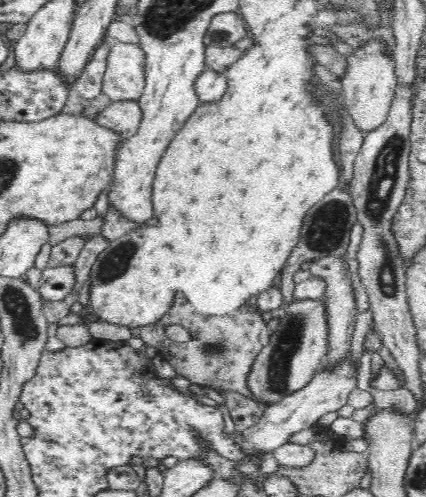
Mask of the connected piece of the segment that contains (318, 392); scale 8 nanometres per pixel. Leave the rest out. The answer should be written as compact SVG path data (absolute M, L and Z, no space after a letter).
M347 357L336 369L332 371L318 372L304 388L298 392L284 396L280 402L263 407L263 411L252 426L238 428L231 434L232 442L243 454L243 459L231 461L231 468L237 472L239 478L250 480L255 476L262 462L264 454L273 454L281 444L289 441L292 436L306 428L318 423L318 418L328 412L338 412L340 408L348 404L348 394L357 387L358 371L355 364Z

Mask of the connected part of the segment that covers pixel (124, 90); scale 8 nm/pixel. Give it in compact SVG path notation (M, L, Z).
M114 42L105 56L101 92L112 101L136 100L144 88L144 51L132 42Z

